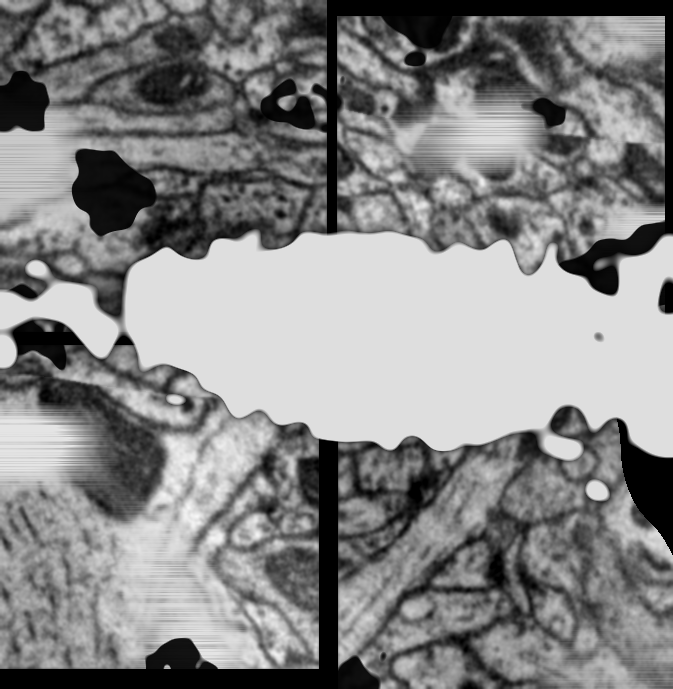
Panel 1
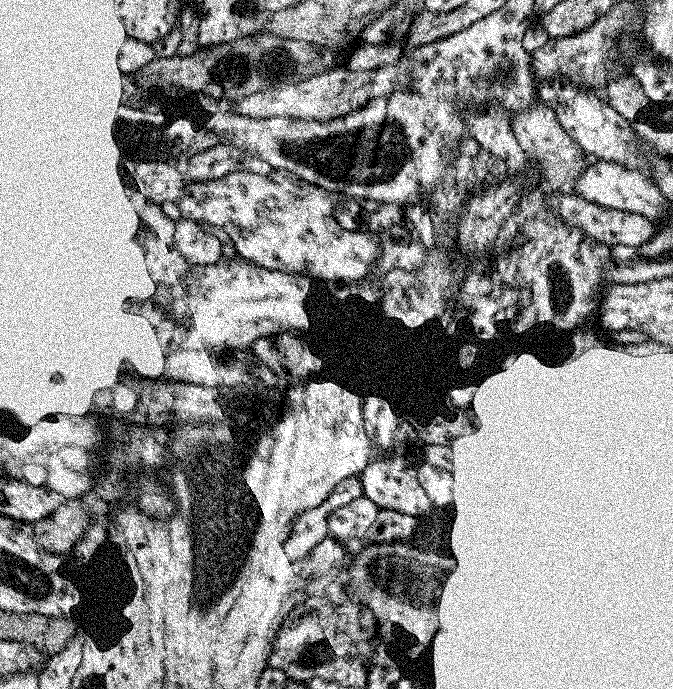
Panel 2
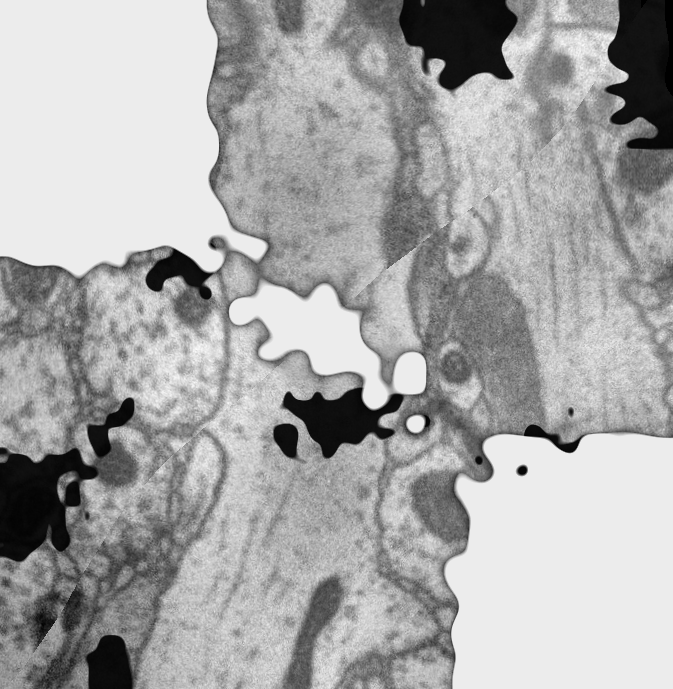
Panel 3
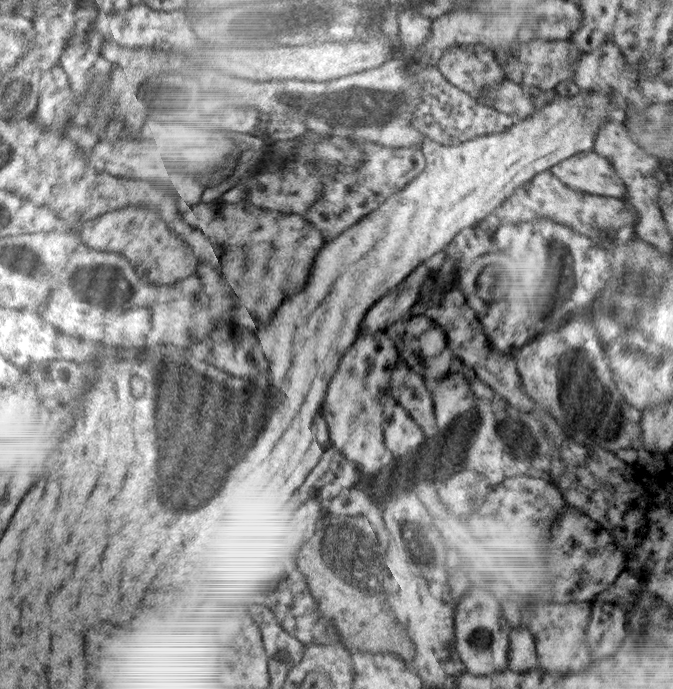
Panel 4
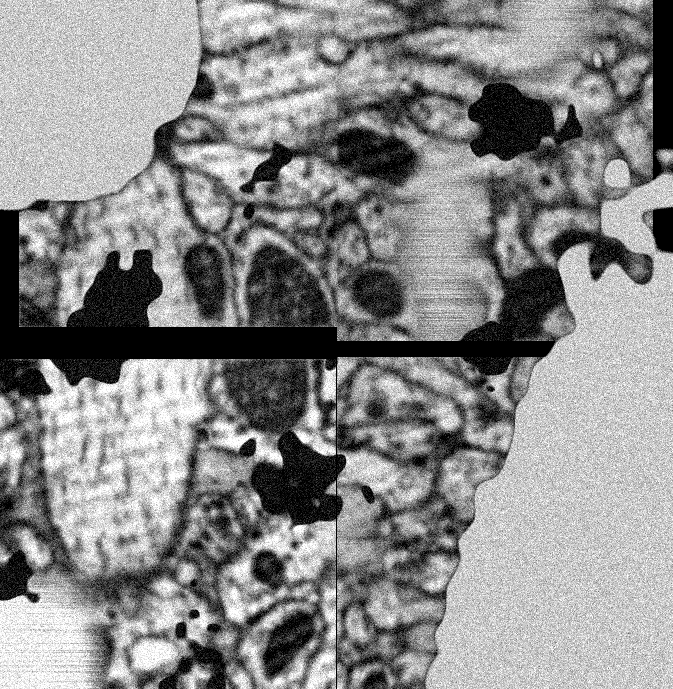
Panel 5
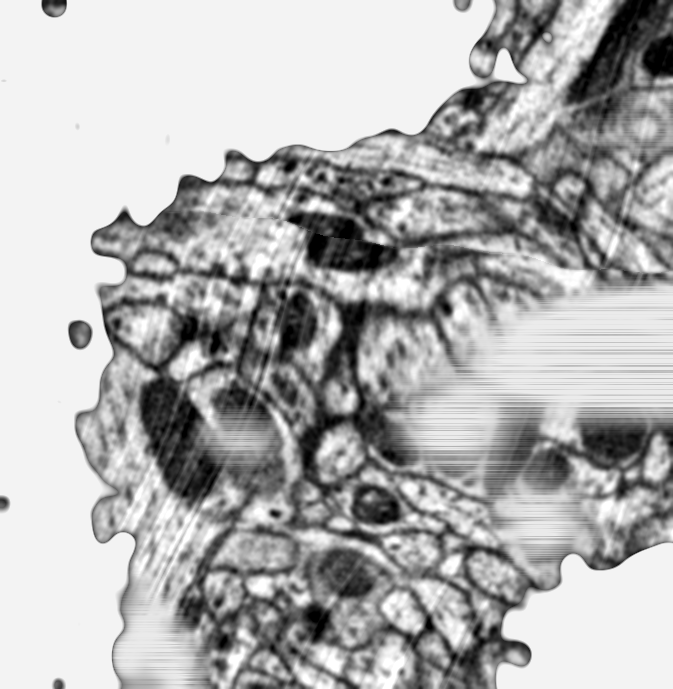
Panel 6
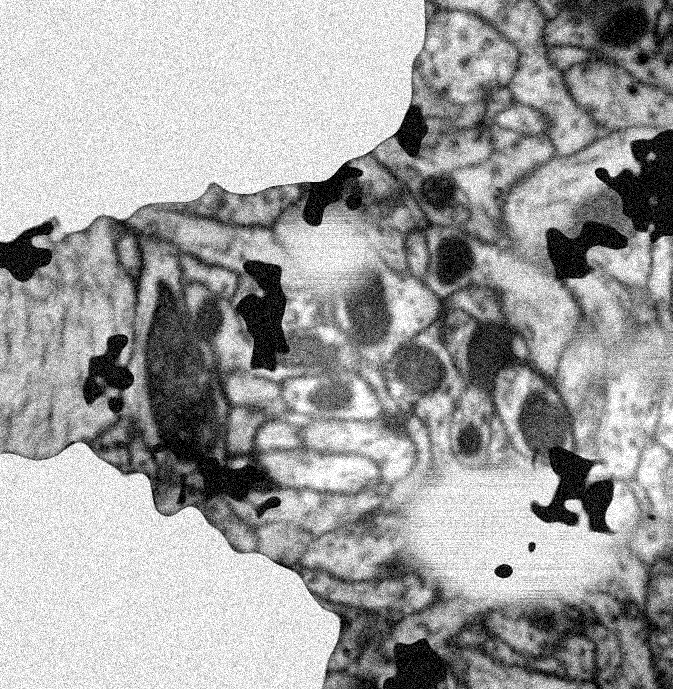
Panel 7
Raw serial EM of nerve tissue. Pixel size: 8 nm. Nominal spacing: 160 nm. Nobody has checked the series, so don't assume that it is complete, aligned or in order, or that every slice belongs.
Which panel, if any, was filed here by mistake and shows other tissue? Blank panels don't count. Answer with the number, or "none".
3

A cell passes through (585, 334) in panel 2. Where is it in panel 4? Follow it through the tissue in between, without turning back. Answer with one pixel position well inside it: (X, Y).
(567, 374)

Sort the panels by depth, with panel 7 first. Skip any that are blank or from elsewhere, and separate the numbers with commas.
7, 5, 6, 1, 4, 2

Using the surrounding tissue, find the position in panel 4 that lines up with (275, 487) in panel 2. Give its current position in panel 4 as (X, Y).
(257, 471)

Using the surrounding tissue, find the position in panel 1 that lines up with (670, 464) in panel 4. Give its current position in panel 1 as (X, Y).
(621, 157)

